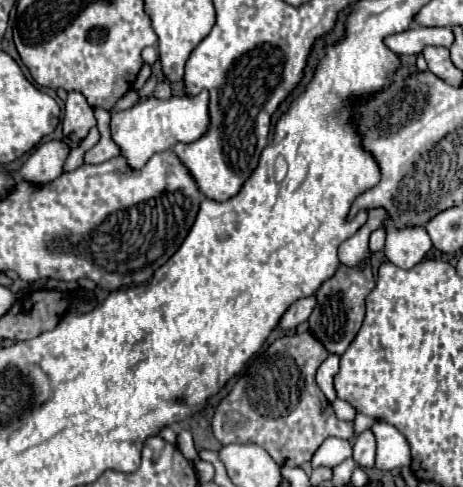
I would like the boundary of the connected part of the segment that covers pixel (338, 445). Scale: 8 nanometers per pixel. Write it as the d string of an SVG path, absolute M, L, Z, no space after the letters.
M330 437L320 445L320 449L314 453L310 463L312 463L312 469L316 469L316 467L330 467L332 469L348 457L352 457L352 443L346 439Z

